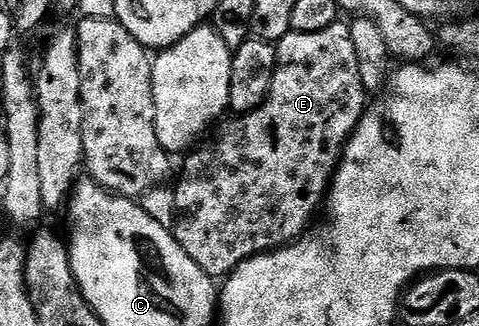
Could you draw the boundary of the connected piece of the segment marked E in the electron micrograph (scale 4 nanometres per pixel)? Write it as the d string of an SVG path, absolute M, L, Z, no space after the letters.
M336 21L320 32L288 33L276 44L276 49L278 71L274 74L272 88L268 92L264 104L252 111L251 114L231 117L231 122L223 121L217 127L219 130L214 142L203 141L197 149L187 153L184 158L186 163L182 166L182 179L179 180L178 186L173 187L177 214L177 221L172 227L173 236L180 244L180 248L184 248L184 252L188 252L188 256L192 256L192 260L196 260L196 264L200 264L200 268L204 268L204 272L215 280L225 279L240 263L247 262L249 258L264 254L268 250L279 250L282 246L290 245L291 242L307 233L308 227L315 221L314 213L320 210L324 202L324 195L330 189L334 171L337 170L342 151L346 148L346 141L358 127L358 121L362 119L362 115L368 110L368 106L366 106L368 92L358 75L356 48L352 44L350 27L345 21Z

